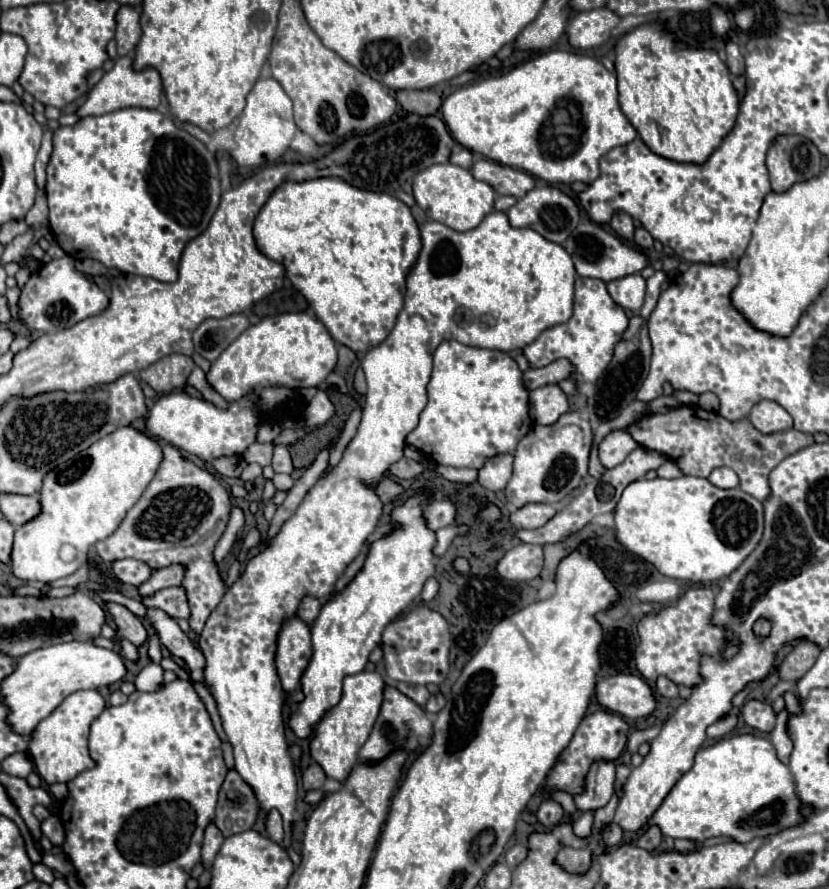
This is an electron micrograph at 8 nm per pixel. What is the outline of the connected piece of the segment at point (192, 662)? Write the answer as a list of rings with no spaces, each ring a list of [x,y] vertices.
[[[147,609],[147,621],[155,627],[161,643],[169,649],[169,653],[181,657],[189,665],[191,679],[203,683],[205,657],[201,655],[201,651],[197,647],[193,647],[189,637],[179,629],[177,621],[161,609]]]

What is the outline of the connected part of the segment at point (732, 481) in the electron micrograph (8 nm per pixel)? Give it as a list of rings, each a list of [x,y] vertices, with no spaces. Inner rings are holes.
[[[719,467],[715,471],[711,471],[709,475],[709,481],[715,485],[715,487],[721,487],[721,489],[733,489],[739,485],[739,477],[733,469],[729,467]]]

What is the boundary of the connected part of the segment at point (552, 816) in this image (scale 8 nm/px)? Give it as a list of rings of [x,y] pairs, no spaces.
[[[543,799],[541,801],[541,805],[537,809],[537,819],[547,829],[553,827],[553,825],[557,825],[559,821],[563,821],[563,817],[565,817],[565,811],[563,811],[563,807],[557,801],[553,801],[553,799]]]

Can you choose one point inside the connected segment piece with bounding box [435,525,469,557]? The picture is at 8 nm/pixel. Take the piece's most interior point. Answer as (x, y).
(444, 536)

